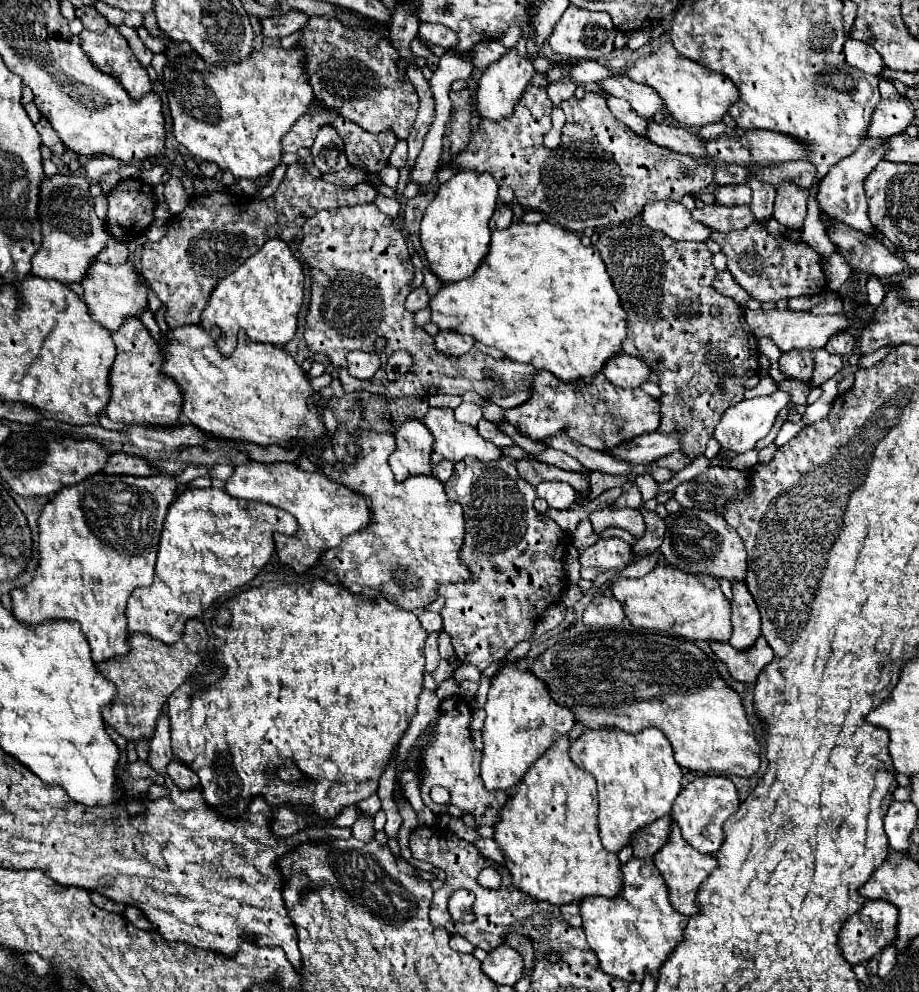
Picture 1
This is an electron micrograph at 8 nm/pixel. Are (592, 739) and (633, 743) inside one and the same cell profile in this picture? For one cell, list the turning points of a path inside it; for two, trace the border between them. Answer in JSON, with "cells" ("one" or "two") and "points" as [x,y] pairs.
{"cells":"one","points":[[625,758]]}

